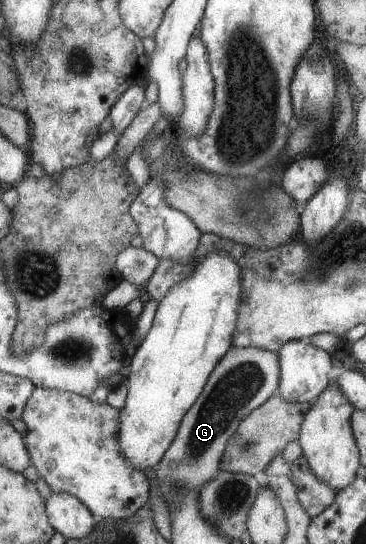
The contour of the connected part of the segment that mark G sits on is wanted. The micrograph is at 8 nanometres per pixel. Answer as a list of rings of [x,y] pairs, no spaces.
[[[232,348],[207,377],[202,395],[184,415],[178,433],[165,455],[154,467],[156,489],[169,510],[178,491],[197,491],[218,472],[219,463],[230,437],[254,408],[276,393],[280,381],[279,355],[258,348]]]

